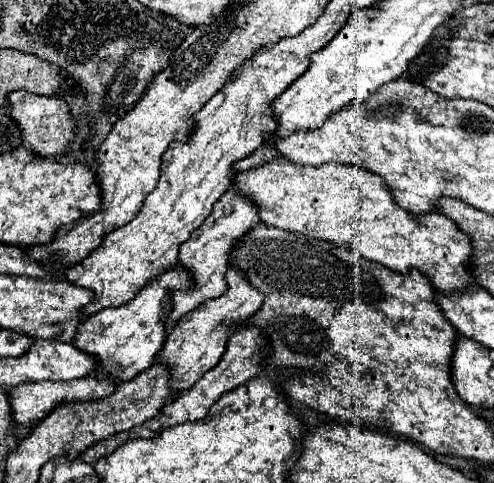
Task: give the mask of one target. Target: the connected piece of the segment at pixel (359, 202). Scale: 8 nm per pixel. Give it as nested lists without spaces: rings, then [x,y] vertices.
[[[274,158],[272,162],[240,172],[234,178],[232,188],[258,206],[258,216],[264,224],[290,232],[300,232],[310,238],[320,238],[334,244],[348,244],[350,250],[354,250],[356,254],[364,256],[366,260],[378,262],[394,272],[408,272],[410,268],[416,268],[428,276],[428,280],[440,294],[452,294],[452,290],[474,284],[472,274],[466,268],[468,256],[472,256],[472,244],[468,244],[468,236],[464,236],[464,232],[460,232],[452,222],[444,220],[444,216],[440,216],[438,212],[414,216],[408,210],[400,208],[392,200],[388,188],[384,188],[384,182],[376,174],[360,166],[336,162],[328,162],[322,166],[304,166],[292,164],[286,158]]]

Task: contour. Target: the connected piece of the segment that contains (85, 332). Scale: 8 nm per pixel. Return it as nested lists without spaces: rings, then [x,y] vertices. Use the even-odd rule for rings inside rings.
[[[180,266],[168,268],[162,272],[152,284],[142,288],[128,304],[120,308],[104,308],[98,314],[86,318],[72,338],[72,346],[80,352],[86,352],[98,360],[98,366],[92,374],[68,382],[34,382],[34,384],[20,384],[8,390],[12,418],[20,428],[34,428],[40,424],[56,406],[66,402],[92,402],[110,396],[116,392],[118,384],[124,380],[132,380],[140,372],[148,370],[160,352],[166,328],[164,322],[168,318],[170,308],[170,290],[172,288],[188,288],[192,284],[190,272]]]

